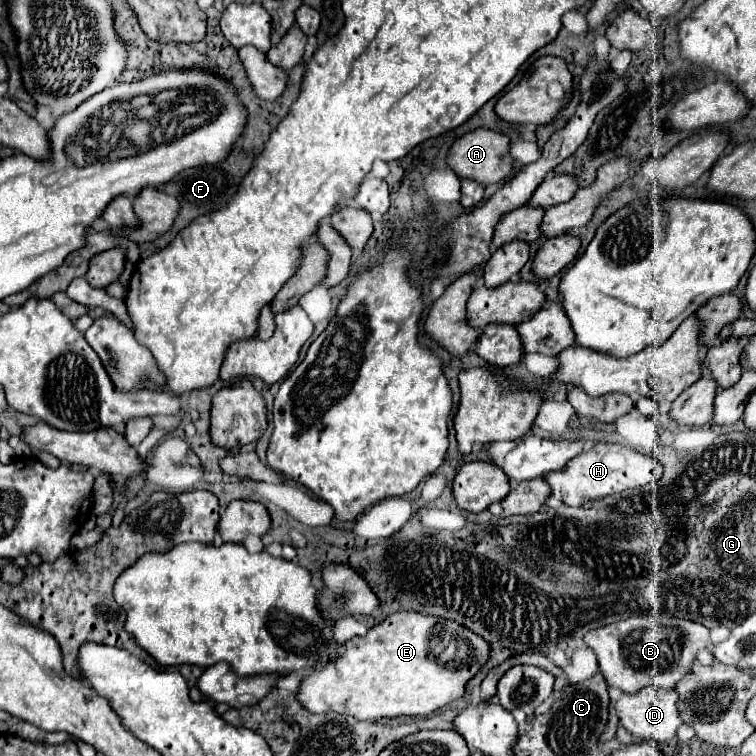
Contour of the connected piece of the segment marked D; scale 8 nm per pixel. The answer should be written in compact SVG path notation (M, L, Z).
M644 687L644 691L636 693L636 695L624 695L616 709L620 713L620 721L622 725L638 739L642 741L658 741L658 743L666 743L670 739L676 737L678 727L684 723L680 719L680 711L676 707L678 703L678 693L676 691L654 691L654 687Z

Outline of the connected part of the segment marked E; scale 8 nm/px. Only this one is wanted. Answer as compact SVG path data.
M398 611L374 625L364 637L344 643L344 655L302 679L298 699L312 713L340 713L358 721L424 717L458 701L468 681L492 653L486 639L468 627L416 611Z

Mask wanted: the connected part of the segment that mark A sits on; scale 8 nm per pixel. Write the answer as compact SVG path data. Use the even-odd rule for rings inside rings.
M474 129L470 133L464 133L460 139L454 141L454 145L448 151L446 163L460 179L474 179L478 183L496 183L506 179L512 173L512 159L508 155L508 143L510 139L502 133L490 131L490 129Z

